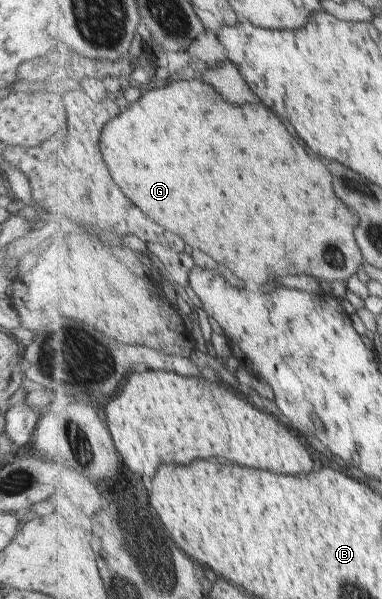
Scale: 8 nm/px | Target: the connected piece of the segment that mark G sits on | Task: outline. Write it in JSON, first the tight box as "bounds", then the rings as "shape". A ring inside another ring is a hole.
{"bounds":[100,79,365,285],"shape":[[[174,79],[171,83],[166,83],[163,87],[155,87],[149,90],[141,95],[141,98],[135,104],[124,105],[124,110],[106,125],[102,133],[102,140],[100,141],[102,157],[112,175],[112,179],[124,195],[145,215],[149,215],[155,223],[163,225],[167,231],[173,231],[175,235],[179,235],[191,247],[203,249],[207,255],[211,255],[221,265],[229,267],[237,277],[241,277],[245,281],[253,279],[253,265],[255,265],[255,273],[257,273],[255,279],[261,285],[261,265],[263,265],[263,261],[275,265],[273,275],[277,275],[277,277],[315,275],[315,277],[319,277],[319,280],[325,282],[341,282],[355,277],[355,273],[361,269],[361,264],[365,260],[355,233],[355,227],[360,225],[360,219],[357,219],[357,215],[335,195],[333,175],[331,175],[329,167],[321,159],[311,157],[307,153],[307,149],[287,131],[287,127],[283,127],[283,123],[279,121],[279,117],[275,113],[271,113],[267,109],[255,109],[253,105],[245,105],[245,107],[229,105],[217,93],[215,93],[215,109],[213,109],[213,89],[209,85],[205,85],[203,81],[179,80],[179,83],[175,83],[175,81],[177,79]],[[299,265],[303,265],[307,269],[303,273],[299,273]]]}

